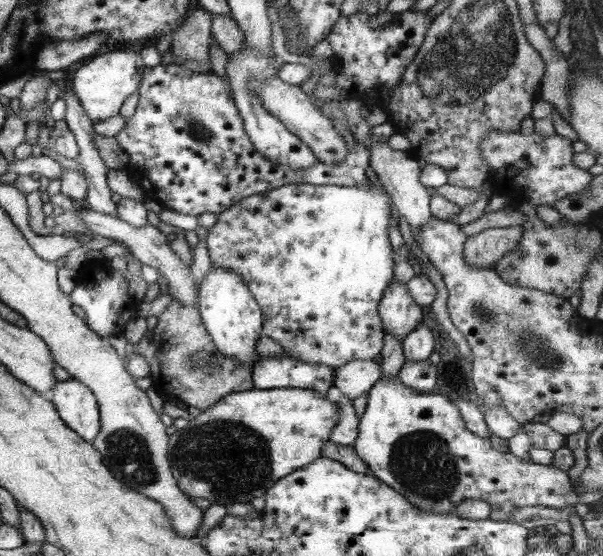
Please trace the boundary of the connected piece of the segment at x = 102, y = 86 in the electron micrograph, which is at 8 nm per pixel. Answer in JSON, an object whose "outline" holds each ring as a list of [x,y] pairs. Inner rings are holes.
{"outline":[[[112,50],[104,55],[90,58],[80,69],[74,71],[72,84],[67,87],[74,97],[78,97],[80,105],[86,110],[87,117],[93,122],[102,122],[120,113],[120,107],[126,98],[134,95],[144,72],[144,61],[135,50]],[[72,87],[72,89],[71,89]]]}

